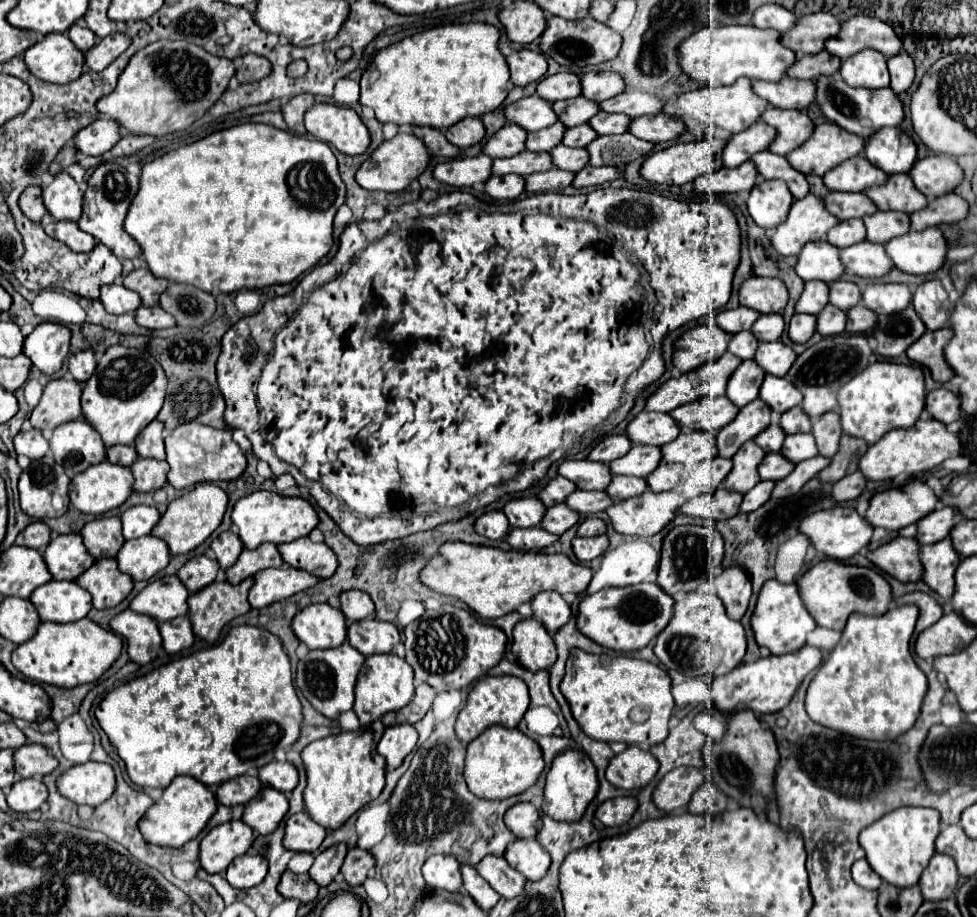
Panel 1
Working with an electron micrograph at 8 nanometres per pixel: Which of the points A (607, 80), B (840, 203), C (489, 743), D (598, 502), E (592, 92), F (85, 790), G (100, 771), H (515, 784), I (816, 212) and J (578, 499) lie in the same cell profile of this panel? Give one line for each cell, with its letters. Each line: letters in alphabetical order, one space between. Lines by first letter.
A E
B
C H
D J
F G
I

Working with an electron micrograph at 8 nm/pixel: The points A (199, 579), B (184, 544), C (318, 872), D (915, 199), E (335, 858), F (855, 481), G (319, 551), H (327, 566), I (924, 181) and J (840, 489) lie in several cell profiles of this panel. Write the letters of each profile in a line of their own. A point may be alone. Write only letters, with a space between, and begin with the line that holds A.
A
B
C E
D
F J
G H
I

